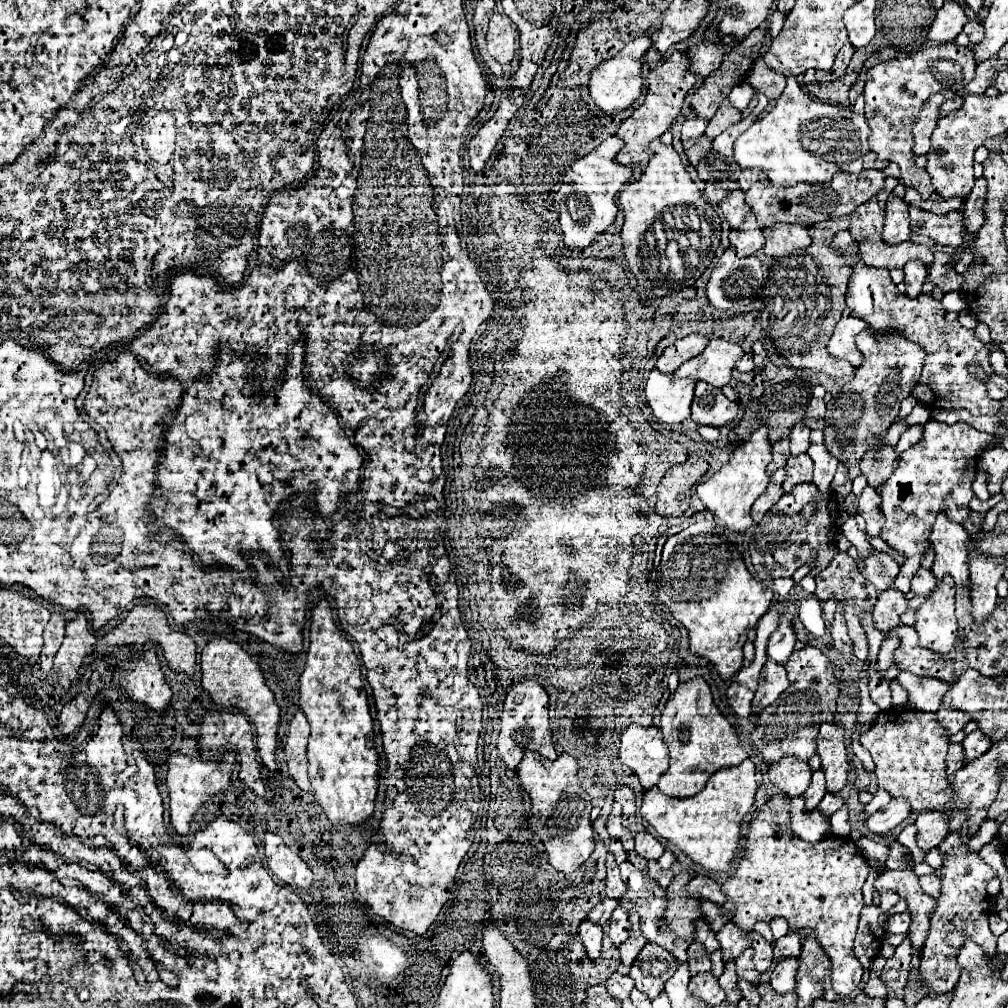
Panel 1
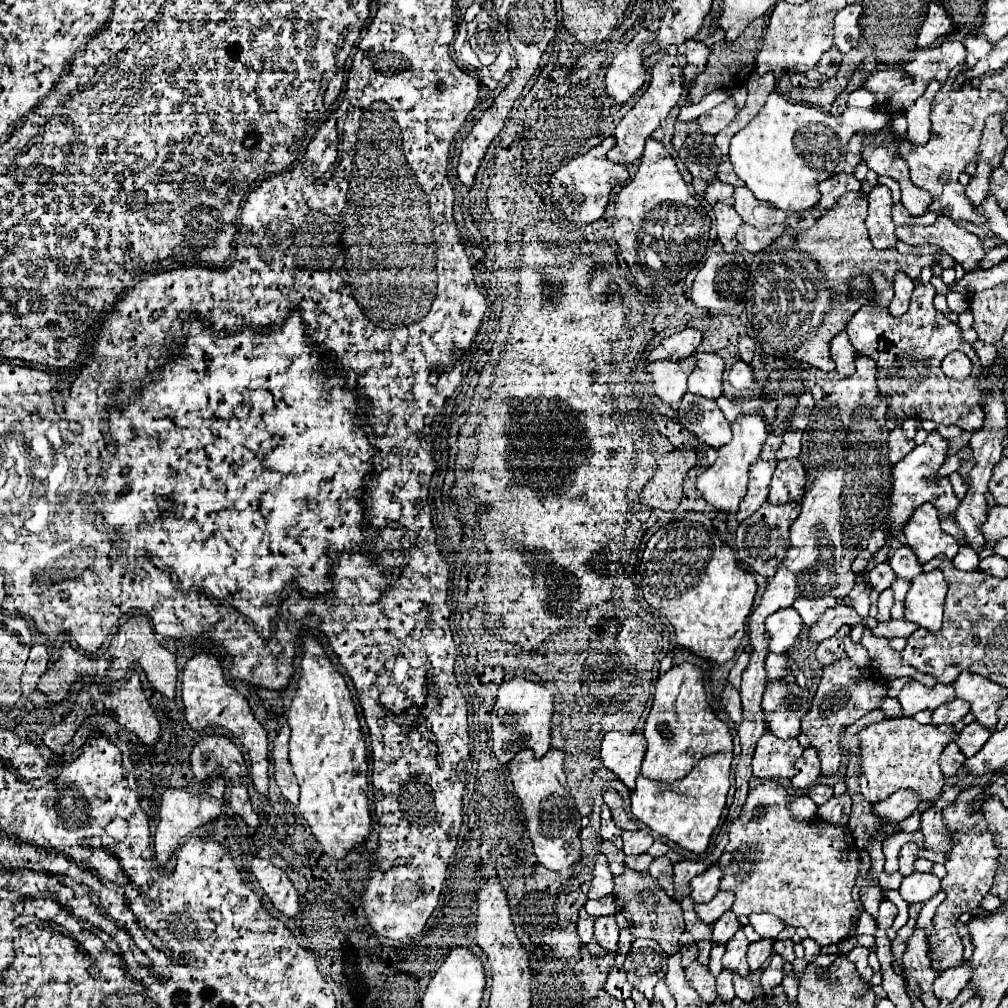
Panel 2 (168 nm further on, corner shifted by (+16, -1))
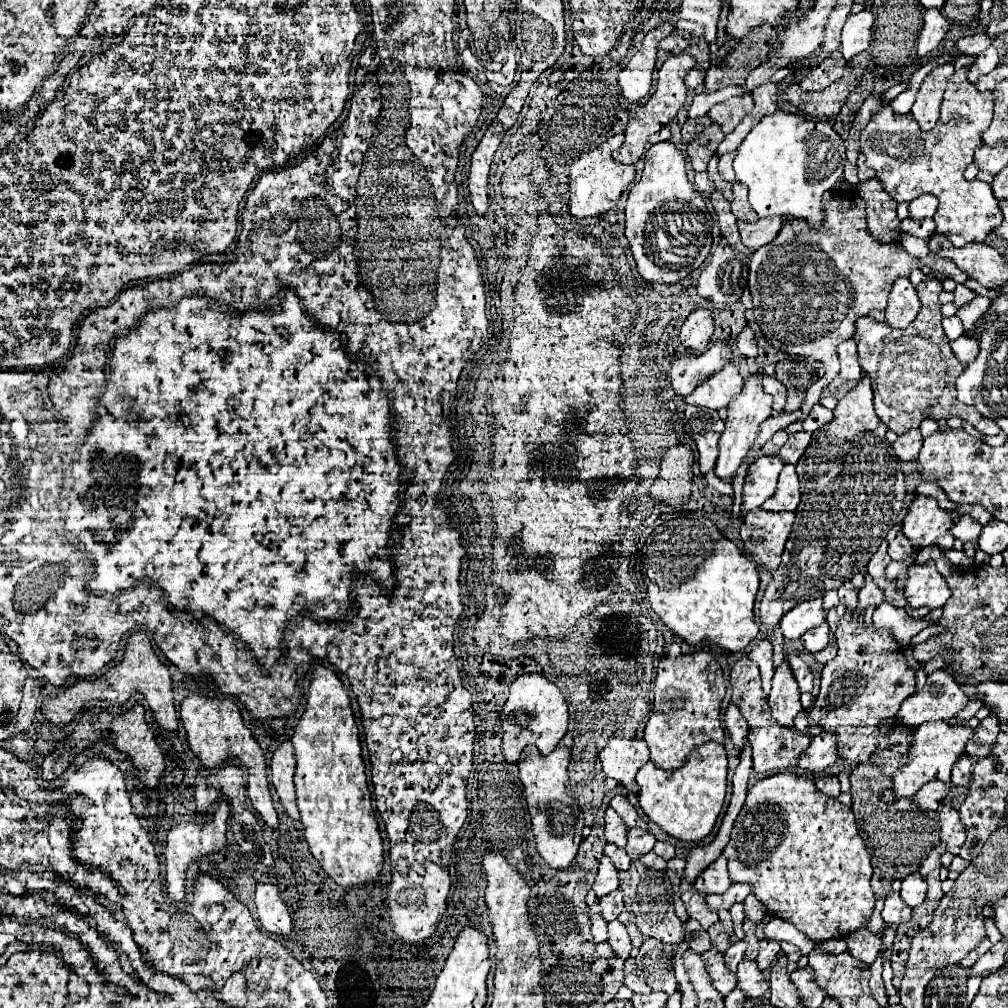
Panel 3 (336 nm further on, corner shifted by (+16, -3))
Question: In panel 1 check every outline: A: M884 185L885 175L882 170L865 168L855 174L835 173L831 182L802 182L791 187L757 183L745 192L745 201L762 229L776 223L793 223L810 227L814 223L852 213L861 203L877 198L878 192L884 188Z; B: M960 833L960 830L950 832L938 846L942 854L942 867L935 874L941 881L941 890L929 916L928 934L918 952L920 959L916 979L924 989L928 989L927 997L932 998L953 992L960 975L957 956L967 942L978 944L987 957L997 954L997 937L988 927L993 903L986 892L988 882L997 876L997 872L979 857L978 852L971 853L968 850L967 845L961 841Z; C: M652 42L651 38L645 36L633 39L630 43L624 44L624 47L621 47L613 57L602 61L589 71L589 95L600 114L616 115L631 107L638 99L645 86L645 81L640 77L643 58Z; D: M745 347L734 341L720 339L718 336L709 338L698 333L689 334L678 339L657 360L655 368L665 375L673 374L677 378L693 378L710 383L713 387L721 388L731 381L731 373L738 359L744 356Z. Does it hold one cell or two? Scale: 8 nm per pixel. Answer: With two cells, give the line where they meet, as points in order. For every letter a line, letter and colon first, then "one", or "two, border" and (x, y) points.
A: one
B: one
C: one
D: two, border (709, 338), (706, 346), (701, 351), (686, 359), (672, 373)

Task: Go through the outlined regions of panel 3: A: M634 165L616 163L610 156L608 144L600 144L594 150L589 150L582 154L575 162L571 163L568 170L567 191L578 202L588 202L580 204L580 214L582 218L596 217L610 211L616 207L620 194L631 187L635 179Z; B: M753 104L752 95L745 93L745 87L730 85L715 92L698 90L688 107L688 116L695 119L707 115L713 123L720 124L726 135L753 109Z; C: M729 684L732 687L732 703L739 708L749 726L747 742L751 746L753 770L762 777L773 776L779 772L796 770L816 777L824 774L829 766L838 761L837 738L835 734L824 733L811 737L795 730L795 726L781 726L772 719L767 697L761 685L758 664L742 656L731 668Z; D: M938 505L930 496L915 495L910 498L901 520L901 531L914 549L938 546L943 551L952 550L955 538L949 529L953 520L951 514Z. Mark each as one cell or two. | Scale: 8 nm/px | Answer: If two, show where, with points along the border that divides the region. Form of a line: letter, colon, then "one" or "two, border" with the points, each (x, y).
A: one
B: two, border (745, 93), (729, 96), (717, 103), (707, 114)
C: two, border (811, 737), (807, 746), (797, 757), (796, 769)
D: one

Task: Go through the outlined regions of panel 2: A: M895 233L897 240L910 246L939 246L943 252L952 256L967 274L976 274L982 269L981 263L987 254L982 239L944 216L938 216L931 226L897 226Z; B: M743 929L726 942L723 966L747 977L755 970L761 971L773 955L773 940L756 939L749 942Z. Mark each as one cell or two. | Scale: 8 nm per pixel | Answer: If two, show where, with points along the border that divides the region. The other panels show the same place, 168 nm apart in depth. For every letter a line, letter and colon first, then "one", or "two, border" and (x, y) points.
A: one
B: two, border (750, 942), (746, 958), (751, 971)

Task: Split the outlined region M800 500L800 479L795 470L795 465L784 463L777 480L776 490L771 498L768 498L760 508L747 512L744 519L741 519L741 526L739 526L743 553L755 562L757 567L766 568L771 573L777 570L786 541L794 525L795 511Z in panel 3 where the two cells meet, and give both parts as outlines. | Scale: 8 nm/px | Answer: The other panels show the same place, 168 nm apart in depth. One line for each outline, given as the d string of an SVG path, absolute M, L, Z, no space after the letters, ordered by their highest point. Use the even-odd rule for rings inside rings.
M784 463L783 469L777 480L776 490L761 508L773 513L790 511L795 513L801 500L800 479L795 470L795 465Z
M756 508L744 515L739 526L743 553L757 567L775 572L795 521L795 513L773 513Z

